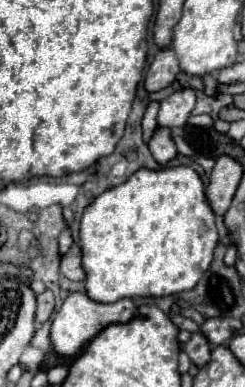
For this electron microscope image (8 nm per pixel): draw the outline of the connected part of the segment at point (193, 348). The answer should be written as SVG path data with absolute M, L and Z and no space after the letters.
M200 331L192 333L192 339L188 343L180 343L180 347L182 347L182 351L188 353L188 357L192 359L194 365L198 365L200 369L206 367L206 363L210 359L210 343L206 341L206 337Z

